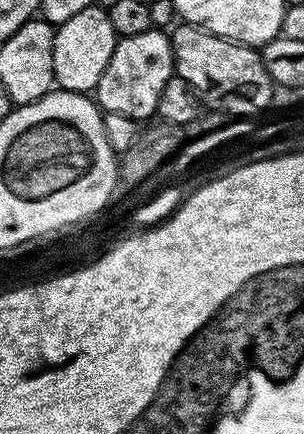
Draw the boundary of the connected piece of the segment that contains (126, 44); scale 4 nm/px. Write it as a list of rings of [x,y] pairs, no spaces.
[[[160,28],[138,32],[138,36],[117,41],[114,56],[110,56],[110,64],[106,64],[102,80],[98,80],[94,98],[101,111],[122,112],[122,116],[143,120],[156,114],[158,96],[162,96],[162,88],[166,88],[173,76],[171,37]]]

